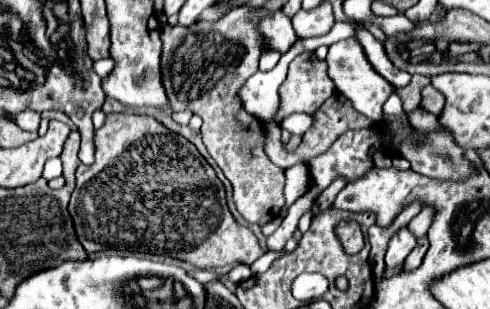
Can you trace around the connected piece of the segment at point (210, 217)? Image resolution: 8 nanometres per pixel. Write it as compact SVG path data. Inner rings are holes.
M117 112L107 114L103 128L95 130L95 146L95 164L77 168L77 184L69 202L75 232L87 254L101 250L151 252L181 258L195 268L217 268L227 264L251 266L263 254L253 232L239 226L231 216L225 202L225 188L209 162L189 140L167 130L155 118Z

